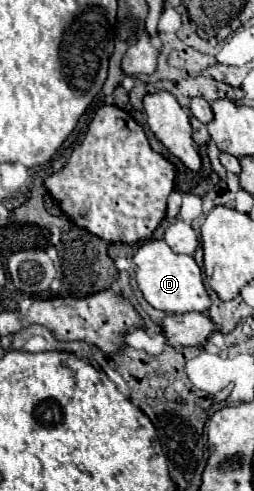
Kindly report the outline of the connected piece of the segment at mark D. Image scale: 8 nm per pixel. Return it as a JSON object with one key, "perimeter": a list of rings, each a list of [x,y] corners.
{"perimeter":[[[153,239],[139,247],[139,251],[133,255],[133,263],[137,265],[135,279],[139,291],[143,293],[147,303],[153,305],[155,309],[161,309],[165,313],[191,313],[191,311],[205,313],[209,309],[211,301],[203,285],[201,269],[193,257],[177,255],[165,241]]]}

